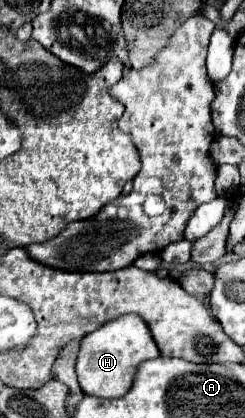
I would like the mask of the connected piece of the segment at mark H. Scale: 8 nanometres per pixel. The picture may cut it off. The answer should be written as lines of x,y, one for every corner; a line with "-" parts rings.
127,314
109,320
99,330
81,338
77,354
77,376
81,390
97,398
117,398
123,396
133,384
133,376
141,362
161,356
147,324
137,314

